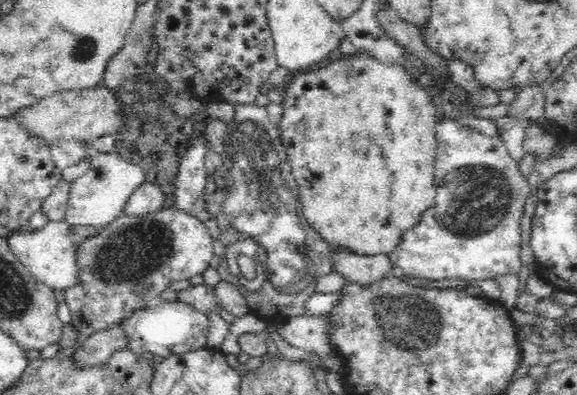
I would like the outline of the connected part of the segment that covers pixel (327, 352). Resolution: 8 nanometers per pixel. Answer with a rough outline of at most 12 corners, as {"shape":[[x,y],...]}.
{"shape":[[323,315],[288,316],[277,332],[288,345],[316,351],[340,374]]}

